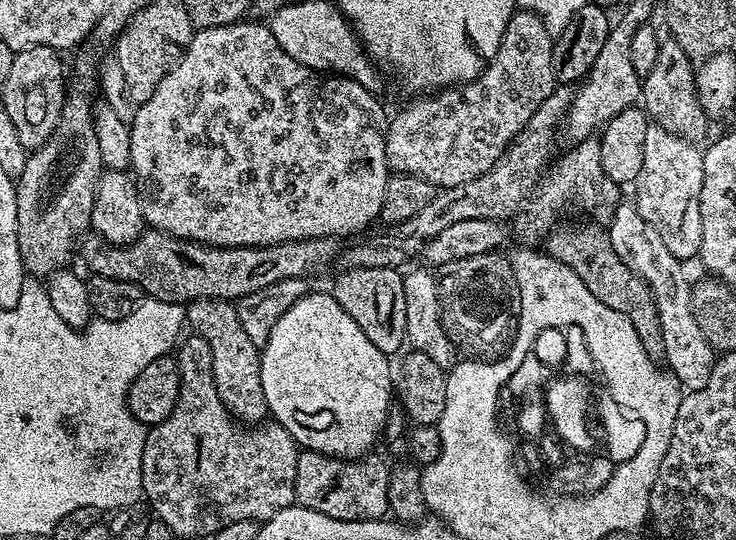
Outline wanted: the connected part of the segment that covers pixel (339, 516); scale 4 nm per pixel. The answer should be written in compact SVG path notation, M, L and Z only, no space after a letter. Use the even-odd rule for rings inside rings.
M300 452L294 474L296 504L335 520L382 520L389 515L387 480L389 462L380 456L337 458L321 452Z

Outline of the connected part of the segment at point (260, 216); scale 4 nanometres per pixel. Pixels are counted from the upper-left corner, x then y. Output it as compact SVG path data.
M237 22L235 24L227 24L226 26L199 29L199 31L193 35L190 43L188 43L188 49L180 55L180 61L165 74L162 78L162 82L158 82L158 90L154 90L154 94L150 94L150 98L147 102L139 105L139 107L135 109L130 125L130 156L132 158L130 172L135 179L137 190L140 191L140 201L142 202L142 214L144 215L145 225L147 225L149 229L158 232L169 232L171 236L177 236L183 240L196 240L199 244L213 244L219 248L229 248L230 246L270 246L278 242L294 242L295 240L326 238L327 236L345 238L344 236L352 236L355 232L362 231L372 219L375 221L377 217L379 217L380 211L382 210L384 195L386 194L388 177L390 175L388 159L386 158L386 142L384 141L386 115L384 116L383 106L376 101L379 100L377 93L366 90L358 81L350 80L347 76L341 76L339 74L321 74L314 71L313 68L307 68L298 62L294 62L294 58L290 58L290 54L286 54L286 50L282 50L282 46L278 46L278 38L274 38L271 27L269 27L267 23L244 23L245 22Z

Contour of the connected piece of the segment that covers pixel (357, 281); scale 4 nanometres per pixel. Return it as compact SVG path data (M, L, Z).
M345 268L339 273L336 285L330 288L330 295L358 322L358 330L386 354L399 353L406 344L406 294L402 294L403 275L395 268L366 270Z

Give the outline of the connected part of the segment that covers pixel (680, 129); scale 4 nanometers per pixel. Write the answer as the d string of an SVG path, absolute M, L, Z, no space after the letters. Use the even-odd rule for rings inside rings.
M670 38L661 39L658 46L658 62L650 69L650 74L642 78L642 107L651 123L678 134L693 142L707 141L710 117L696 93L696 68L694 61Z

